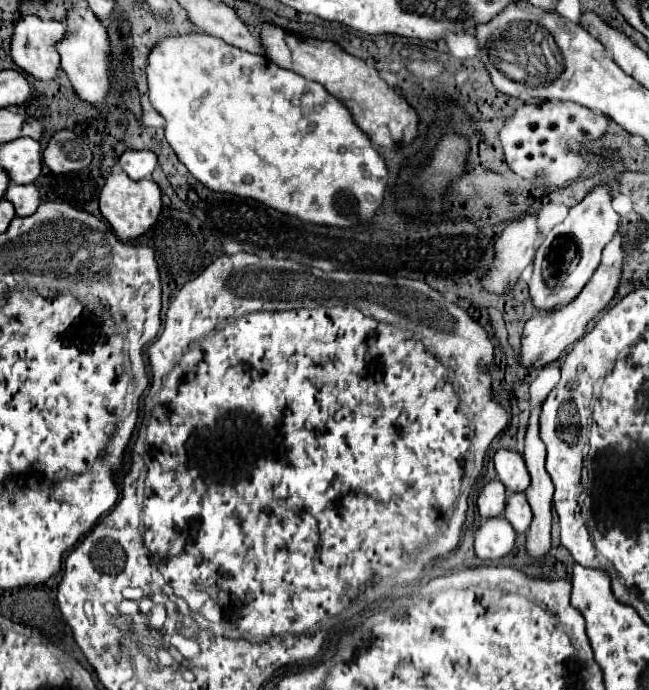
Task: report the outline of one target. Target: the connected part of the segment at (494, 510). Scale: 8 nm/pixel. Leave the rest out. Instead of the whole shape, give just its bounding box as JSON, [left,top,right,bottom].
[478,481,506,519]

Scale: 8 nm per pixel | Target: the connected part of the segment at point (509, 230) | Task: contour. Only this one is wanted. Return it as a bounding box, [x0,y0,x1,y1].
[482,215,540,293]

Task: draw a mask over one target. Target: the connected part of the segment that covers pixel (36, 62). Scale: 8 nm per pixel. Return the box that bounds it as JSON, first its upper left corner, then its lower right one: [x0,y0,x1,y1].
[12,15,66,81]

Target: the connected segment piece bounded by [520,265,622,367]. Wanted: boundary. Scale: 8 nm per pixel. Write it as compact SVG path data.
M600 265L596 269L596 275L584 285L584 289L566 305L552 309L552 311L542 311L536 313L524 327L522 333L522 351L520 351L520 363L526 367L540 367L546 363L552 363L560 357L560 353L572 345L576 339L580 339L586 333L588 321L592 321L616 295L618 285L622 277L622 267L608 267Z

